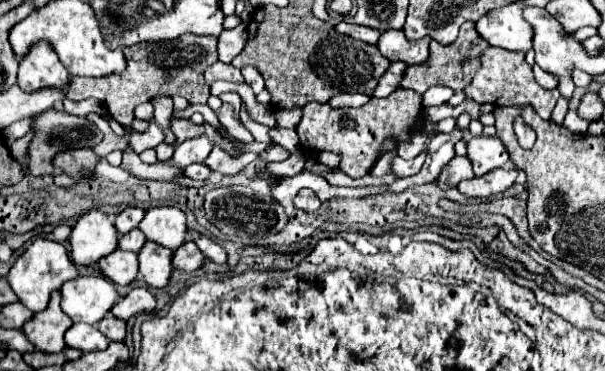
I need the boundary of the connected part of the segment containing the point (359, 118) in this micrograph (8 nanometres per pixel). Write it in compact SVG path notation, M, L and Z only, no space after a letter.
M394 90L388 98L370 98L360 108L330 108L328 104L310 102L302 108L302 120L296 128L300 136L300 148L304 152L334 152L342 156L340 170L350 178L362 178L372 168L380 146L386 138L396 136L400 142L408 140L420 128L422 96L412 90Z

